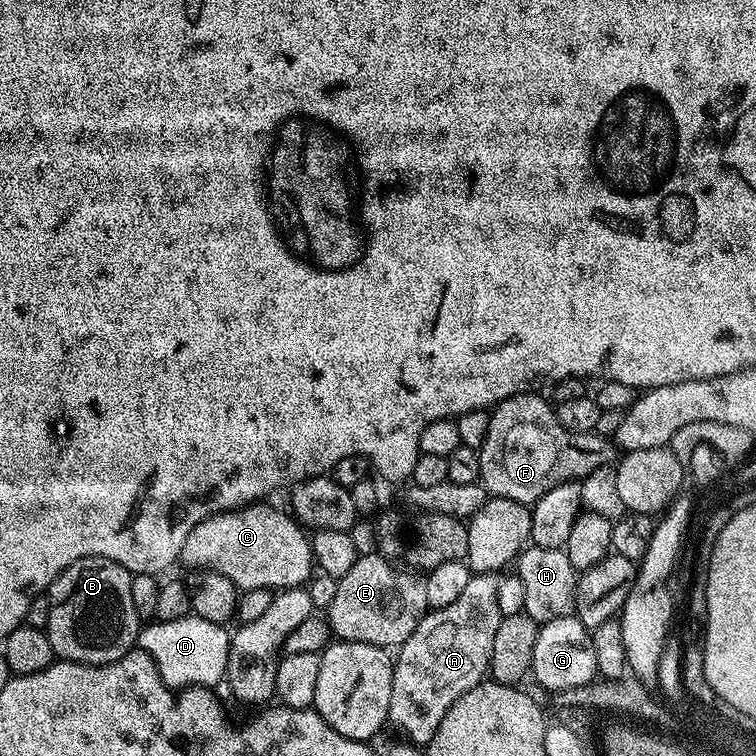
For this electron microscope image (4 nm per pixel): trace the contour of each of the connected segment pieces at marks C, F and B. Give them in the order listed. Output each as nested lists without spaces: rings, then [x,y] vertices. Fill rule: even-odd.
[[[257,502],[246,508],[218,512],[198,522],[198,526],[186,534],[186,542],[182,542],[179,563],[185,564],[188,570],[226,574],[240,590],[283,590],[307,585],[314,572],[309,533],[304,533],[305,529],[287,511],[284,513],[268,503]]]
[[[529,390],[526,392],[519,392],[516,396],[508,396],[500,404],[495,405],[490,412],[490,430],[486,430],[486,442],[482,442],[479,448],[480,461],[482,462],[482,474],[480,475],[480,483],[492,496],[501,496],[502,498],[510,498],[514,502],[522,502],[529,506],[535,504],[538,498],[542,498],[542,494],[546,494],[546,490],[554,490],[554,486],[558,486],[562,482],[581,481],[585,476],[589,476],[594,470],[605,467],[609,463],[608,460],[614,453],[614,444],[611,439],[603,436],[597,436],[595,432],[571,432],[566,430],[566,426],[562,426],[562,422],[558,422],[556,417],[555,407],[550,403],[547,404],[540,396],[535,396],[535,391]]]
[[[87,556],[61,572],[46,593],[50,602],[46,631],[52,651],[59,659],[72,660],[75,664],[109,664],[137,647],[142,617],[134,610],[134,598],[130,595],[132,577],[133,573],[127,572],[118,562],[101,556]]]

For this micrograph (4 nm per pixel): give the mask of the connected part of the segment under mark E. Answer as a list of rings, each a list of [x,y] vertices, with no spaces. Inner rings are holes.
[[[357,556],[354,566],[336,582],[334,602],[326,609],[326,619],[337,641],[366,642],[392,650],[414,634],[418,622],[430,610],[423,579],[408,572],[396,572],[392,565],[395,563],[381,556]]]

